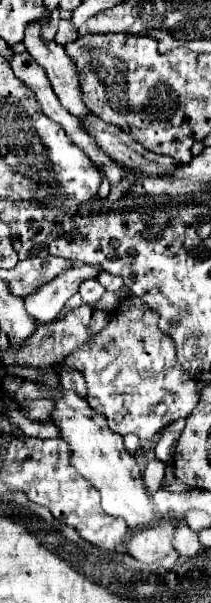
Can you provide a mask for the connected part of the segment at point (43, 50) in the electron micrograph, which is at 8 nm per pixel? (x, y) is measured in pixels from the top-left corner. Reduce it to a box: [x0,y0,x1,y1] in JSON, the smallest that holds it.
[24,20,88,118]

